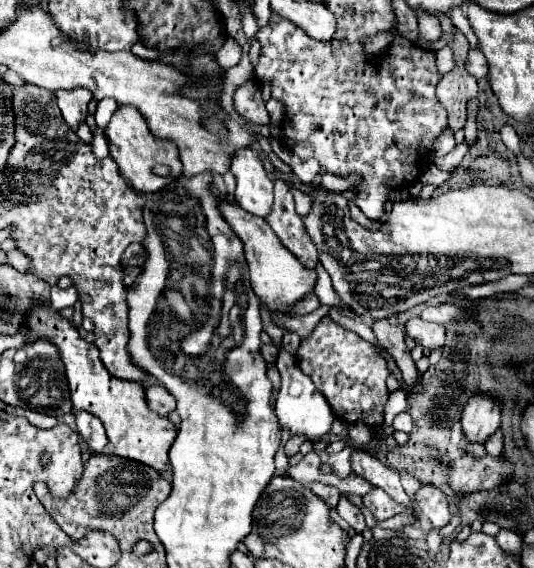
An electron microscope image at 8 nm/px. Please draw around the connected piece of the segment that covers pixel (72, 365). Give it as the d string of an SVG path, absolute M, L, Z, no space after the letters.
M49 305L35 307L27 315L25 335L35 339L49 339L59 349L67 371L73 407L77 411L89 411L103 421L115 455L139 461L155 469L157 473L165 473L169 469L169 449L177 435L177 427L167 417L149 409L143 383L119 381L117 377L111 377L111 373L107 373L107 369L103 369L103 363L99 361L99 349L93 343L81 339L77 329L57 313L59 311Z

